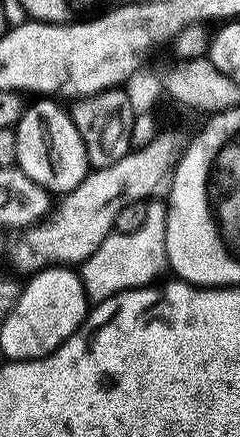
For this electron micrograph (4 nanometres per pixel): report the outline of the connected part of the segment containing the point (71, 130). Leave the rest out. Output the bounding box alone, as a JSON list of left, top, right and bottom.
[16,100,90,196]

